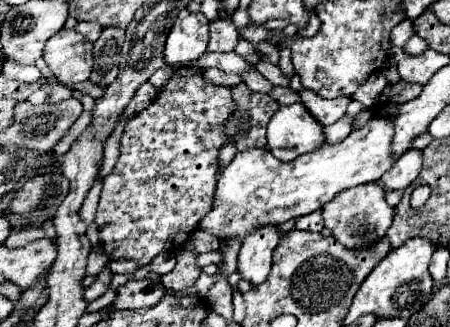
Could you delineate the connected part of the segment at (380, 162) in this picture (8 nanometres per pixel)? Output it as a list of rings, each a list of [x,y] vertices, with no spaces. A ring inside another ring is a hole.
[[[404,80],[398,84],[388,84],[376,100],[378,108],[384,110],[368,120],[364,128],[354,130],[338,144],[326,144],[320,150],[298,156],[294,162],[280,162],[266,148],[248,148],[238,152],[230,166],[220,172],[212,212],[204,216],[200,228],[220,240],[244,240],[244,236],[256,230],[260,224],[284,224],[292,218],[306,216],[314,210],[320,210],[346,188],[380,180],[380,176],[398,160],[398,156],[392,152],[392,116],[396,116],[396,108],[400,104],[416,98],[420,92],[420,84]],[[242,170],[246,170],[246,174],[242,174]]]

